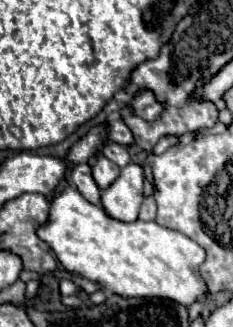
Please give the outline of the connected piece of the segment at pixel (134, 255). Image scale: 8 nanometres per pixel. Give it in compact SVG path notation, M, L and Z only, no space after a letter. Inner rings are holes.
M66 187L50 207L50 217L46 225L38 229L38 237L56 253L58 261L64 265L66 271L76 273L92 283L98 283L104 291L110 291L120 297L160 297L176 301L184 307L190 307L194 301L206 301L210 297L208 285L204 277L200 275L200 265L206 259L206 251L194 243L190 237L160 227L158 223L148 221L134 221L134 223L122 223L104 213L102 207L92 205L76 193L76 189Z

